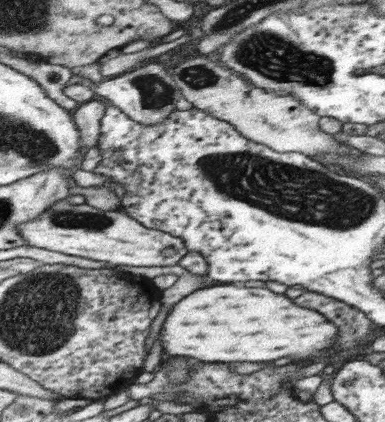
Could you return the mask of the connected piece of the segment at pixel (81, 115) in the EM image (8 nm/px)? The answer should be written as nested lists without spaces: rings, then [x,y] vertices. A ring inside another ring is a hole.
[[[88,101],[75,108],[77,129],[81,133],[81,149],[79,154],[86,154],[90,148],[97,146],[101,133],[101,120],[108,107],[106,101]]]

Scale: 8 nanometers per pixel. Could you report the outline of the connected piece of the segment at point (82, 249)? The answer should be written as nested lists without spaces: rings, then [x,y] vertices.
[[[66,199],[51,204],[39,217],[17,227],[28,246],[115,265],[172,266],[188,252],[184,239],[142,226],[122,210],[105,211],[86,203],[74,205]]]

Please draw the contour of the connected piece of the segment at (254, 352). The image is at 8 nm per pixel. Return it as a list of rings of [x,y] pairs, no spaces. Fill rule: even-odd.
[[[234,284],[210,286],[192,292],[190,296],[182,298],[170,310],[168,318],[162,324],[162,348],[170,356],[192,356],[202,362],[272,362],[284,356],[294,356],[296,360],[306,360],[306,356],[328,354],[332,350],[332,342],[337,337],[338,328],[330,324],[325,316],[296,306],[284,294],[274,294],[266,288],[246,288]]]

